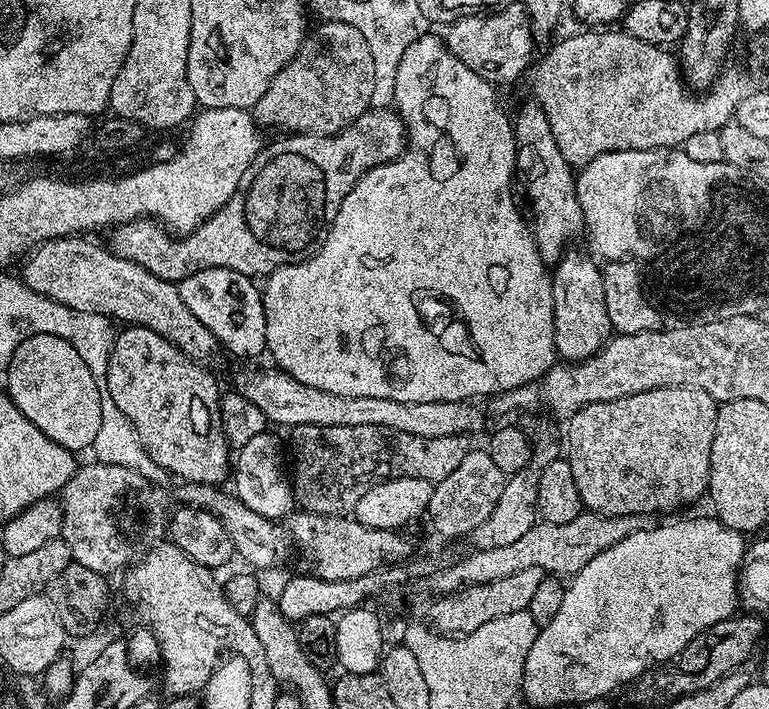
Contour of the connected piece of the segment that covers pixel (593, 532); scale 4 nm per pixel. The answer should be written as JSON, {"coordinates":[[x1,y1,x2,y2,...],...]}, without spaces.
{"coordinates":[[581,511,574,522,565,524,546,524,537,522,532,529,526,531,522,538,513,543,499,546,498,549,472,550,465,560,449,563,440,572,426,580,427,586,437,588,440,594,451,594,462,588,496,582,498,578,510,578,510,574,518,574,518,570,530,570,530,566,543,568,545,573,555,574,560,578,571,578,582,570,602,550,610,550,622,538,634,534,639,528,645,527,643,516,603,516,597,512]]}

